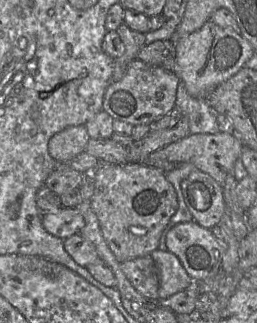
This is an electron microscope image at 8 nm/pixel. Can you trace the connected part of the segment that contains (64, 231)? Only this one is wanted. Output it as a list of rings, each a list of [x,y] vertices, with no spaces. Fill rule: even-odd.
[[[61,207],[42,214],[42,224],[47,232],[62,240],[82,231],[85,220],[76,208]]]

